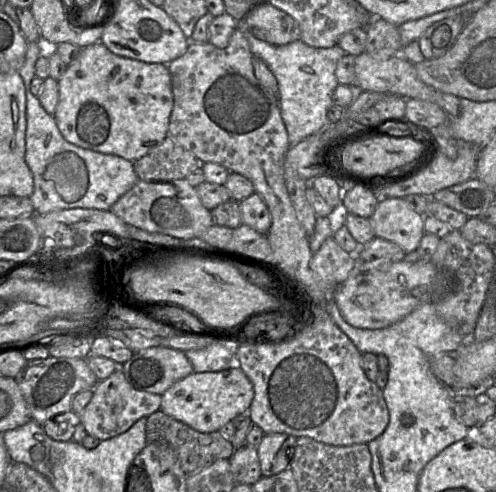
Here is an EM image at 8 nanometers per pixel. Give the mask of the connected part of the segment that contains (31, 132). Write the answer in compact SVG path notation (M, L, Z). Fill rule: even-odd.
M42 40L28 42L26 60L18 71L23 78L26 94L26 153L25 161L33 175L34 191L30 196L36 214L47 214L52 211L84 208L109 210L110 207L137 182L133 162L113 154L104 154L84 149L69 143L61 134L53 115L41 105L38 96L31 91L31 81L36 76L35 65L40 55L45 52Z

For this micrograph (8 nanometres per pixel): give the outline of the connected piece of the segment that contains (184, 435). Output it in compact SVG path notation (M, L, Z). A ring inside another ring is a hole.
M161 410L147 417L146 441L147 443L168 445L172 448L177 456L180 468L186 475L197 472L218 459L229 459L236 449L231 439L225 438L219 431L199 432Z

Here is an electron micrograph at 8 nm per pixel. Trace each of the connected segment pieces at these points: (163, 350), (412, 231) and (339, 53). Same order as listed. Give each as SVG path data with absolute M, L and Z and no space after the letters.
M164 346L134 352L119 369L135 389L159 395L193 373L193 366L183 351Z
M403 198L380 199L374 213L369 219L375 237L397 244L405 254L417 250L425 234L424 215L416 212Z
M245 19L237 20L236 29L244 34L253 56L263 60L277 80L279 107L290 146L322 128L328 122L327 111L333 104L332 95L339 84L335 75L337 63L347 53L338 45L317 48L301 40L285 45L272 45L253 36Z

